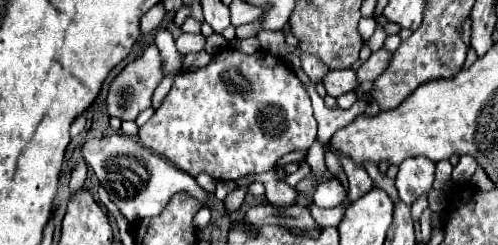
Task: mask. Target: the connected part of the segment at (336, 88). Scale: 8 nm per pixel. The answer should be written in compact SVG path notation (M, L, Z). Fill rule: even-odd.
M341 69L341 71L329 71L325 77L323 77L323 83L325 83L325 89L331 97L339 97L339 95L345 95L349 91L355 91L357 89L357 73L353 69Z

